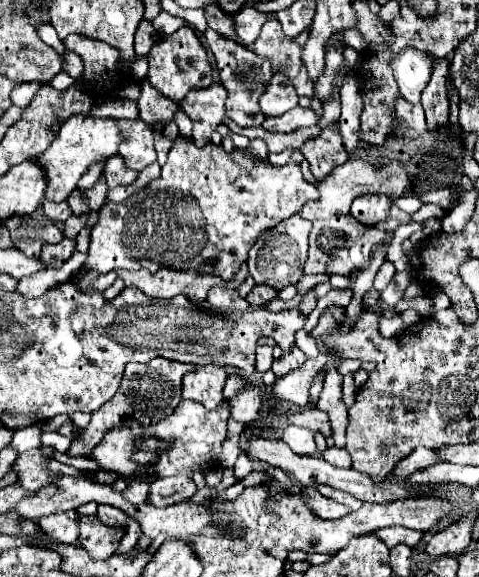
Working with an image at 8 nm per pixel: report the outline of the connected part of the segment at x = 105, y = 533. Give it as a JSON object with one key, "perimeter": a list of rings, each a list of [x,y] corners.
{"perimeter":[[[96,515],[78,519],[80,519],[80,545],[90,553],[90,557],[104,559],[118,551],[120,537],[124,537],[126,527],[106,527],[98,521]]]}

